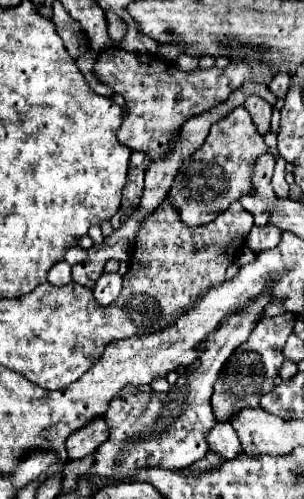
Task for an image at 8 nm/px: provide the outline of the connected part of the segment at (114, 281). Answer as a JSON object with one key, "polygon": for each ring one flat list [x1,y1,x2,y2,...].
{"polygon":[[102,273,94,287,94,297,100,305,110,305,122,289,122,277,118,273]]}

